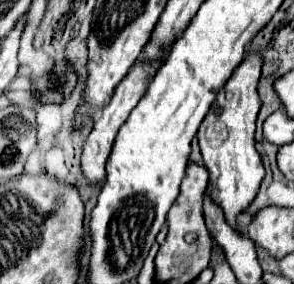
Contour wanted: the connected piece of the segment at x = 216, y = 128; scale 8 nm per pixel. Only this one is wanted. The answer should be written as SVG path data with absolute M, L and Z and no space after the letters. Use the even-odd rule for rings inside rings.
M245 55L243 63L233 71L231 79L217 93L213 107L199 127L199 147L209 171L211 197L223 207L227 223L237 227L237 215L255 199L265 169L255 149L255 119L261 107L257 97L257 81L261 75L261 55Z

